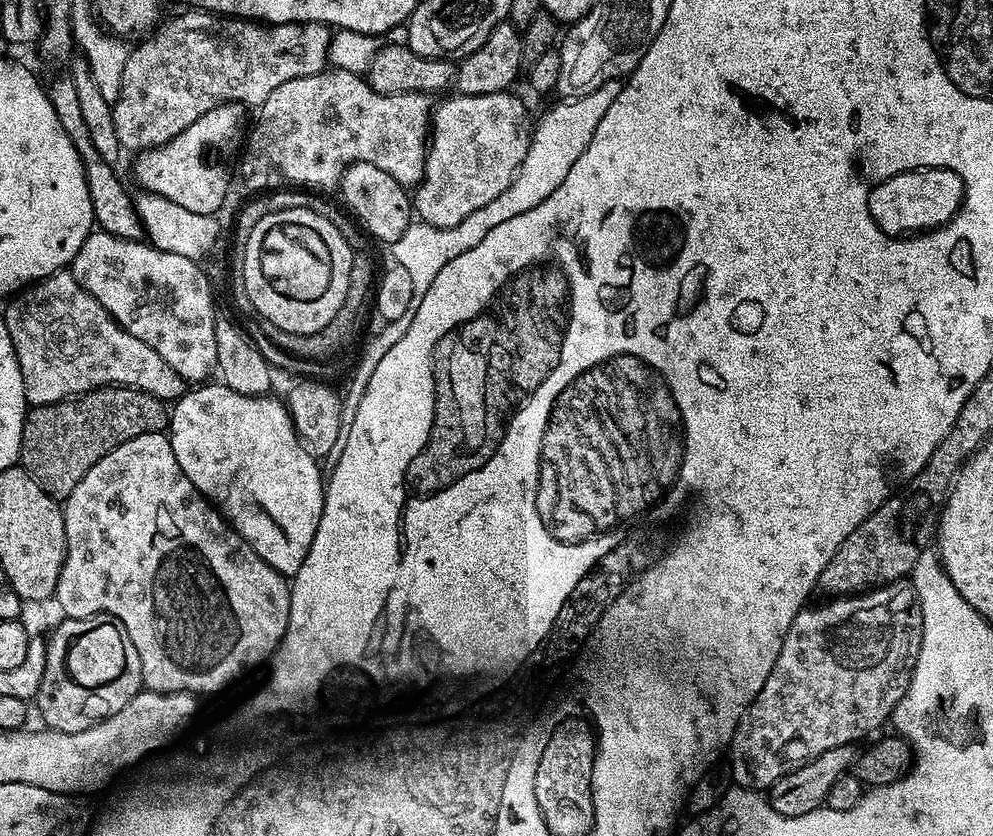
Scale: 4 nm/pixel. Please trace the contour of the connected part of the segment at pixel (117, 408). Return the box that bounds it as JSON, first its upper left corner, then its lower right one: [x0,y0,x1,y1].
[19,386,170,498]

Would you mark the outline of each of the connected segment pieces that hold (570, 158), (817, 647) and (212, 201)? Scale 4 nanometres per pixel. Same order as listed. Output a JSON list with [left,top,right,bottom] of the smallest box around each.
[[390,80,621,297],[730,579,922,790],[132,104,250,216]]

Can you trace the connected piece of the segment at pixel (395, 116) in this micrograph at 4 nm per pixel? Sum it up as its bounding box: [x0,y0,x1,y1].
[238,66,434,190]

